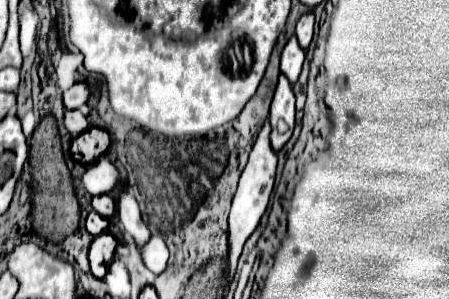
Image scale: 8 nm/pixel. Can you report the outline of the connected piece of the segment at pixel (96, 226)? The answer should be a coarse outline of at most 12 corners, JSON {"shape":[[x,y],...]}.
{"shape":[[91,211],[85,229],[95,237],[109,225],[107,217]]}

